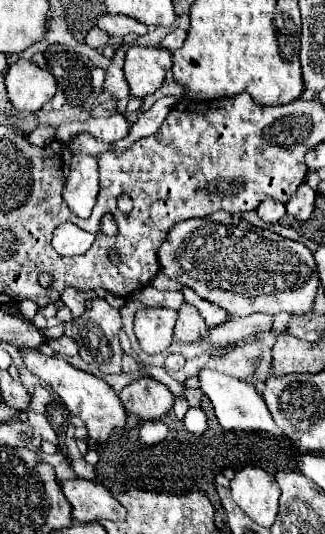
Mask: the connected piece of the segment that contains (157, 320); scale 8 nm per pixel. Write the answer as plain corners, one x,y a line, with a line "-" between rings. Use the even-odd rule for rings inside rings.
142,308
134,318
134,332
140,348
148,354
164,352
174,340
176,312
168,308

